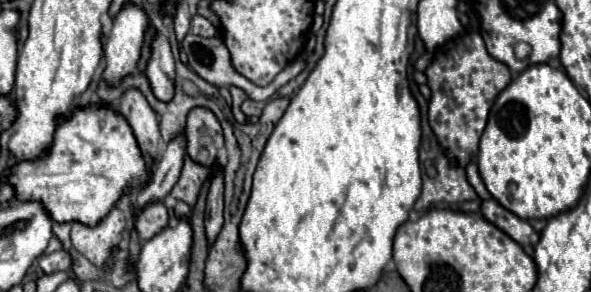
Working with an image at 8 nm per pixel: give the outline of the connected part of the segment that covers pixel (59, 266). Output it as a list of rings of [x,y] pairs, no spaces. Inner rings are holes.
[[[60,249],[60,251],[52,253],[52,255],[40,257],[38,263],[40,263],[40,267],[44,267],[44,271],[70,271],[74,259],[72,259],[72,255],[70,255],[68,251]],[[48,267],[50,267],[50,269],[48,269]]]

